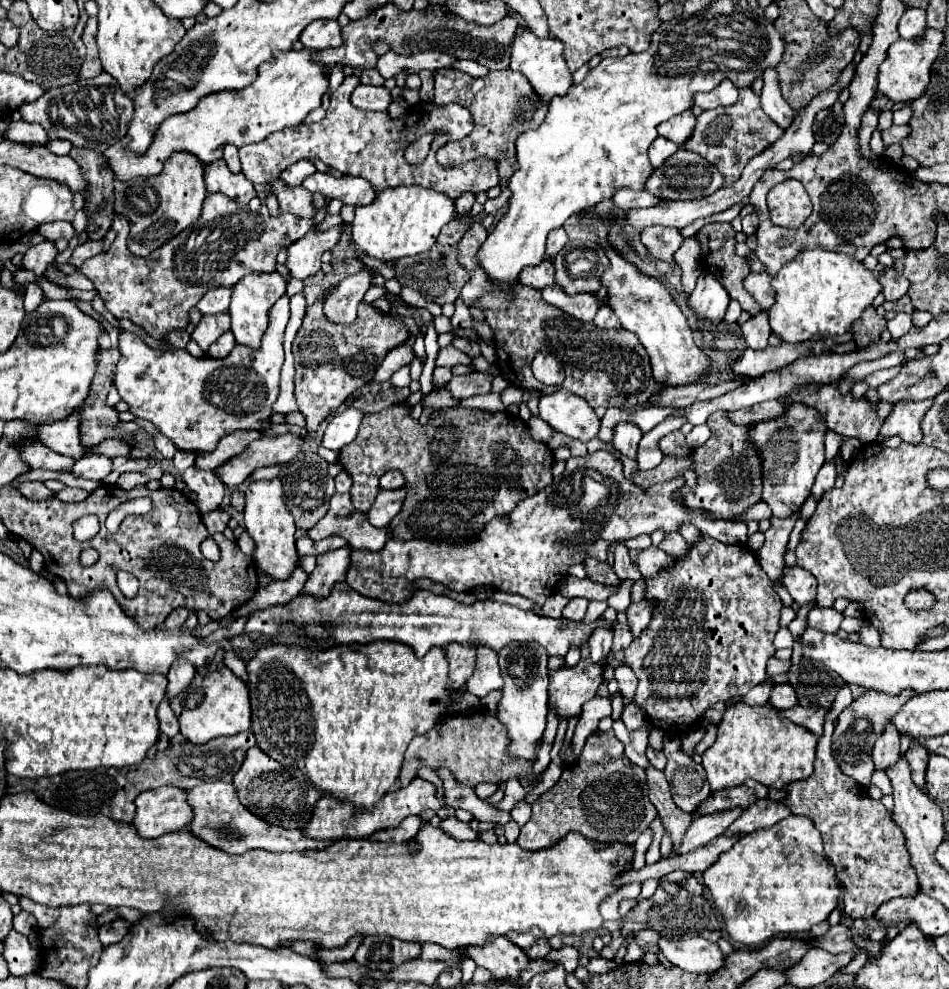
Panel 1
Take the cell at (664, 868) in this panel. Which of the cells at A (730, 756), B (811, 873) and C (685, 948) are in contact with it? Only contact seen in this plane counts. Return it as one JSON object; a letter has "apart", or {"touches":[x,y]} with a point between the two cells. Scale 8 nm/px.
{"A":"apart","B":{"touches":[723,851]},"C":"apart"}

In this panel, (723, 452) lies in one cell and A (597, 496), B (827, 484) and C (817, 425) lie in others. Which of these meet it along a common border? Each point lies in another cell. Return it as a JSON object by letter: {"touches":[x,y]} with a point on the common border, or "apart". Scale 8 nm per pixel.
{"A":{"touches":[702,508]},"B":"apart","C":{"touches":[760,461]}}

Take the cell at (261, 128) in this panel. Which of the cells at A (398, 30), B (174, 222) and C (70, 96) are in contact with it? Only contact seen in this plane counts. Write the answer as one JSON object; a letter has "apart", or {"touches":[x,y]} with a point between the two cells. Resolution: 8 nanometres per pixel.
{"A":{"touches":[319,60]},"B":{"touches":[171,154]},"C":{"touches":[114,143]}}

